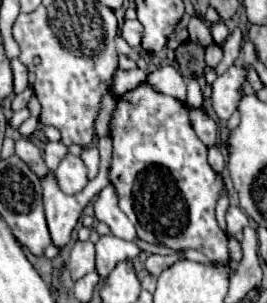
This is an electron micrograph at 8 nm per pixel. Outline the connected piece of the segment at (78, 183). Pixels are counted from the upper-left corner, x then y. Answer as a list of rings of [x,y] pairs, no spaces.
[[[68,154],[58,170],[54,172],[54,178],[58,180],[58,186],[64,194],[78,194],[86,184],[88,184],[88,178],[86,178],[86,166],[84,162],[74,156],[74,154]]]

